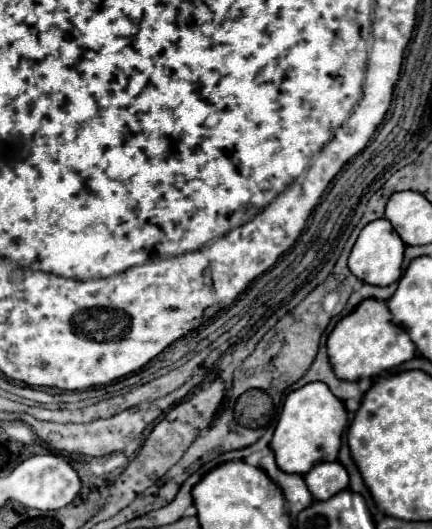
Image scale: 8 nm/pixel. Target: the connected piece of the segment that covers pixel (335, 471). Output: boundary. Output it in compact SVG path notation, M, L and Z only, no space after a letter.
M339 461L333 463L317 463L307 475L305 483L313 495L313 499L323 501L331 495L349 487L349 475Z

